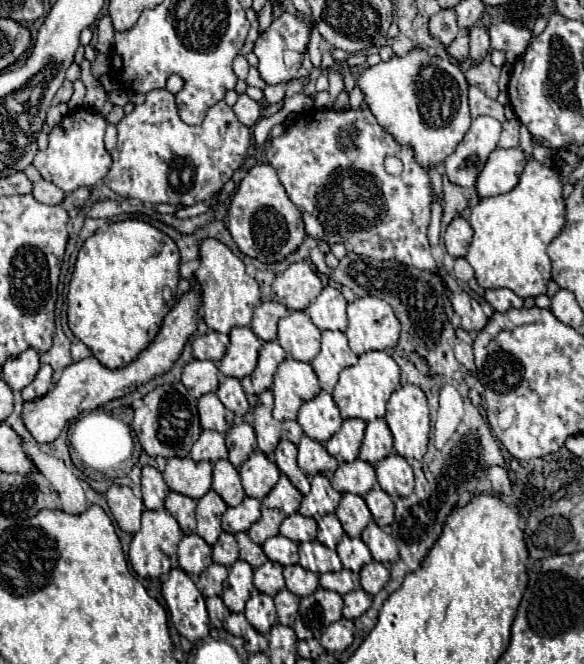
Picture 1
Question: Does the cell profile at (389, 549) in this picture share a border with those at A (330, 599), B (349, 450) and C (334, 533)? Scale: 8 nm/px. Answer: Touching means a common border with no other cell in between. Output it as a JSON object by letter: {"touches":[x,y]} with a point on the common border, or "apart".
{"A":"apart","B":"apart","C":"apart"}

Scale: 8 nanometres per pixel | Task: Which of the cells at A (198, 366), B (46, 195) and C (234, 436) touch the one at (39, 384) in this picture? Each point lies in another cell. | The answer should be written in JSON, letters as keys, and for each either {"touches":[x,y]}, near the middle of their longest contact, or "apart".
{"A":"apart","B":"apart","C":"apart"}

